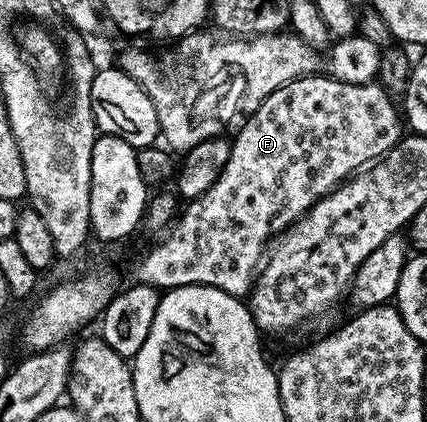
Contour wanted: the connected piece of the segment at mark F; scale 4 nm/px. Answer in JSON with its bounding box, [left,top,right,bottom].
[143,75,402,298]

